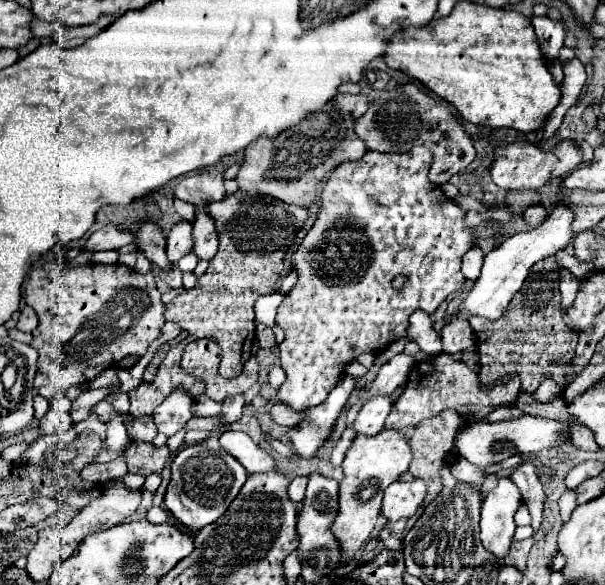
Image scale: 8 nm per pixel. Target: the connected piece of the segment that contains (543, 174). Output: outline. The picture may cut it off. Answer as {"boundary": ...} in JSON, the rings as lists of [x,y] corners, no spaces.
{"boundary":[[[566,140],[560,146],[556,146],[554,150],[546,152],[540,150],[528,142],[514,142],[508,146],[500,146],[492,152],[492,166],[490,166],[490,176],[494,180],[496,186],[506,188],[506,190],[532,190],[532,188],[542,188],[544,184],[548,184],[554,178],[562,178],[568,172],[572,172],[578,164],[582,162],[582,152],[580,148]]]}

